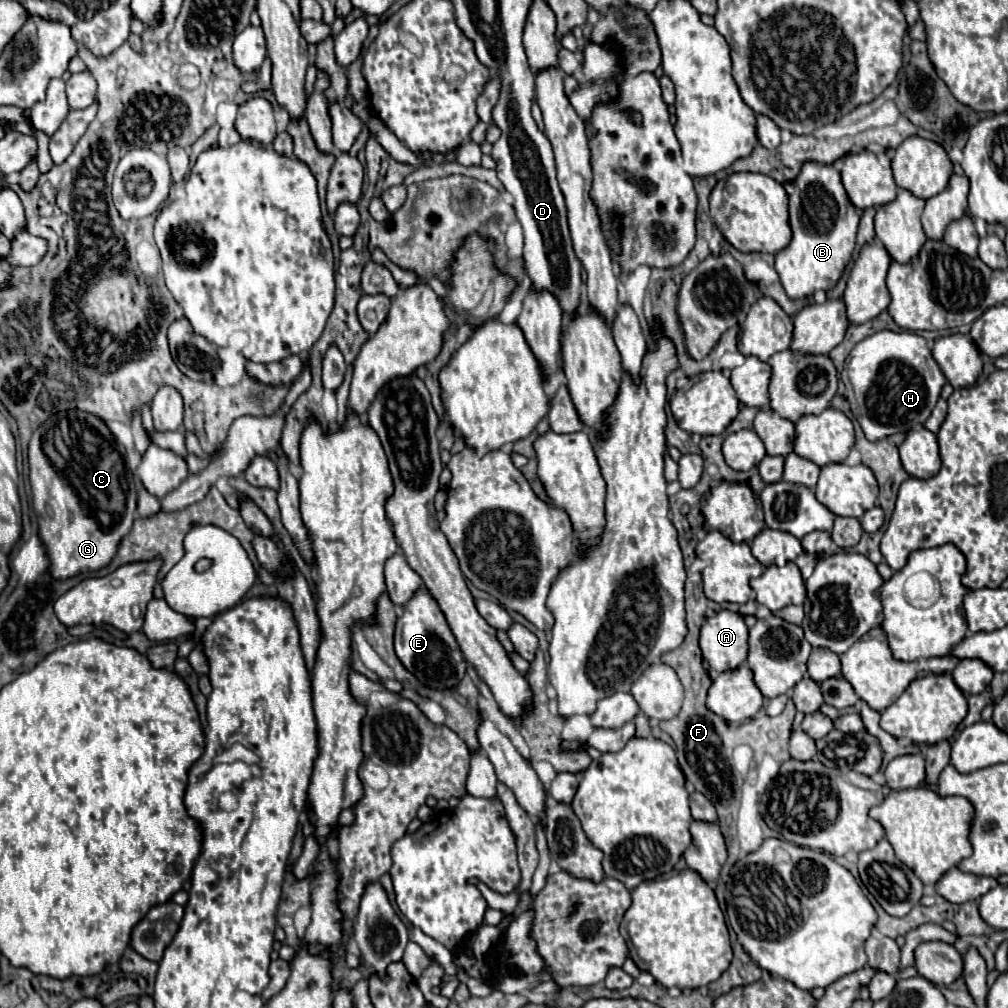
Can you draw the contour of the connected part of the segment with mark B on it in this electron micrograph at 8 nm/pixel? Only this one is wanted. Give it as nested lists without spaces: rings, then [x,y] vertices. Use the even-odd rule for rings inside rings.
[[[806,163],[798,179],[794,181],[794,187],[800,193],[800,209],[790,217],[794,237],[788,247],[776,253],[774,267],[780,275],[780,283],[788,299],[806,299],[820,289],[834,289],[834,285],[838,283],[856,245],[860,213],[848,201],[840,173],[834,169],[834,165]]]

